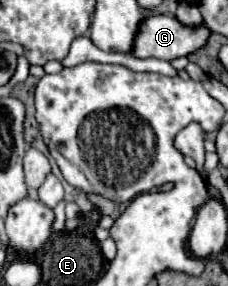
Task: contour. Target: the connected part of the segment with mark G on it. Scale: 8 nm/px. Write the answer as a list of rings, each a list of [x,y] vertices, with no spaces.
[[[147,16],[135,40],[133,56],[173,60],[203,48],[211,36],[205,24],[187,26],[175,16]]]

